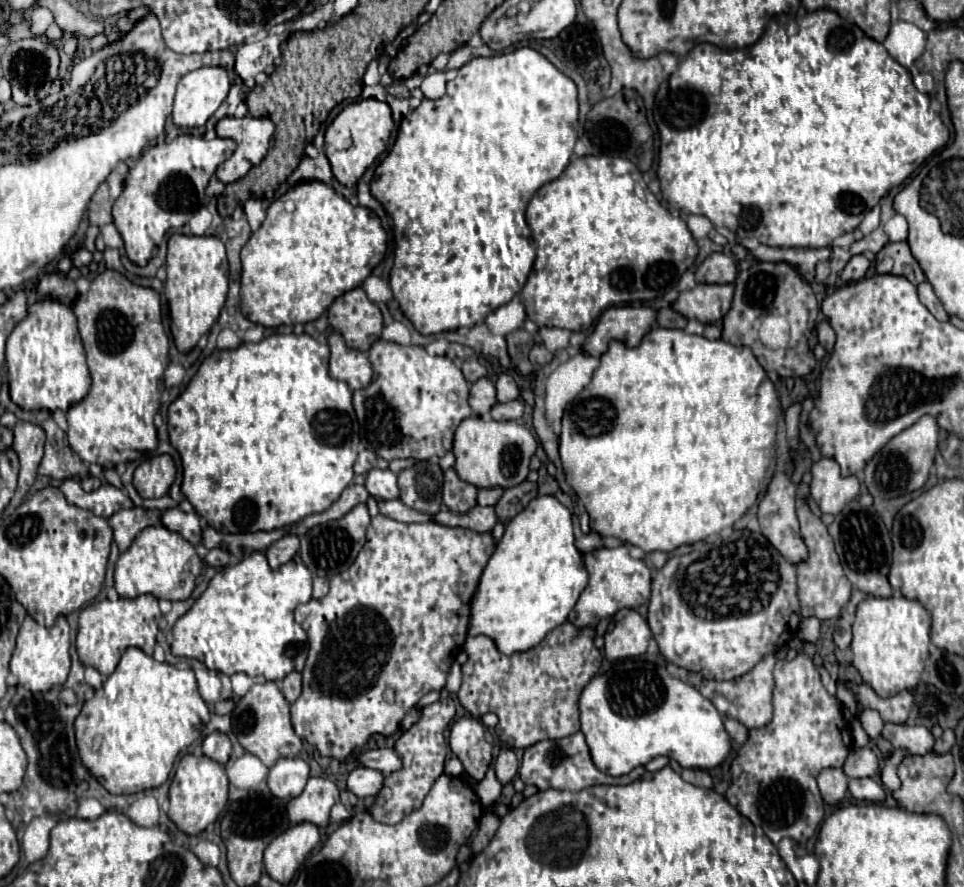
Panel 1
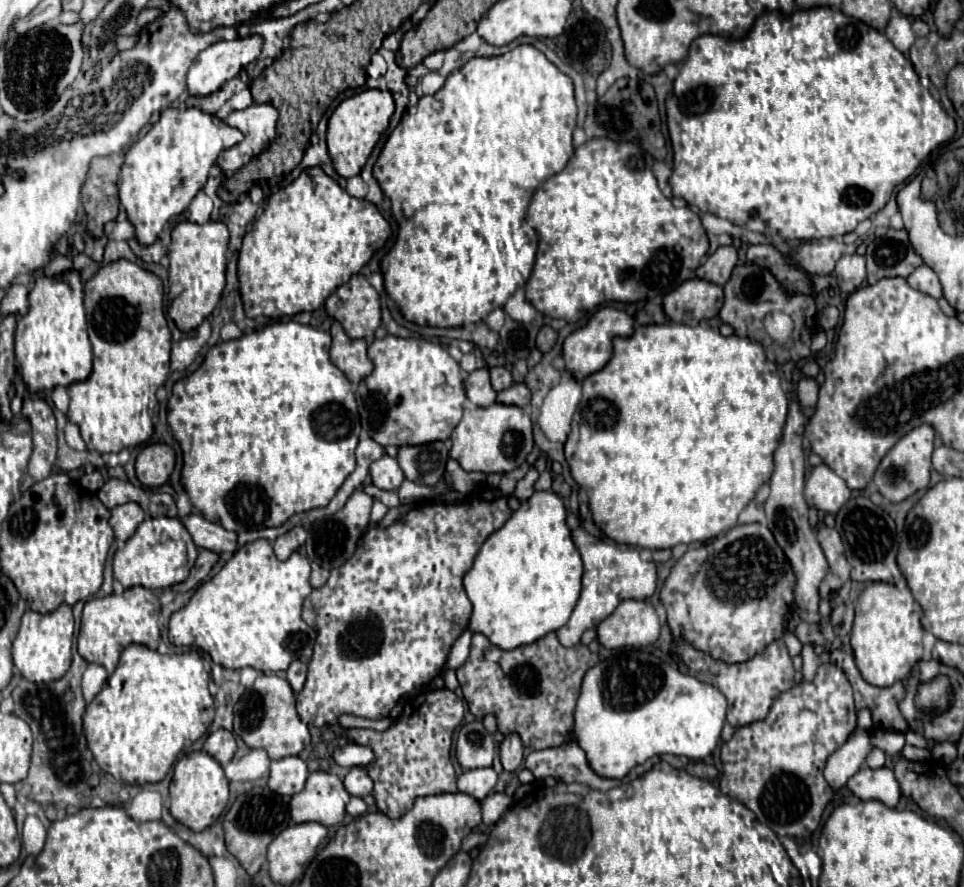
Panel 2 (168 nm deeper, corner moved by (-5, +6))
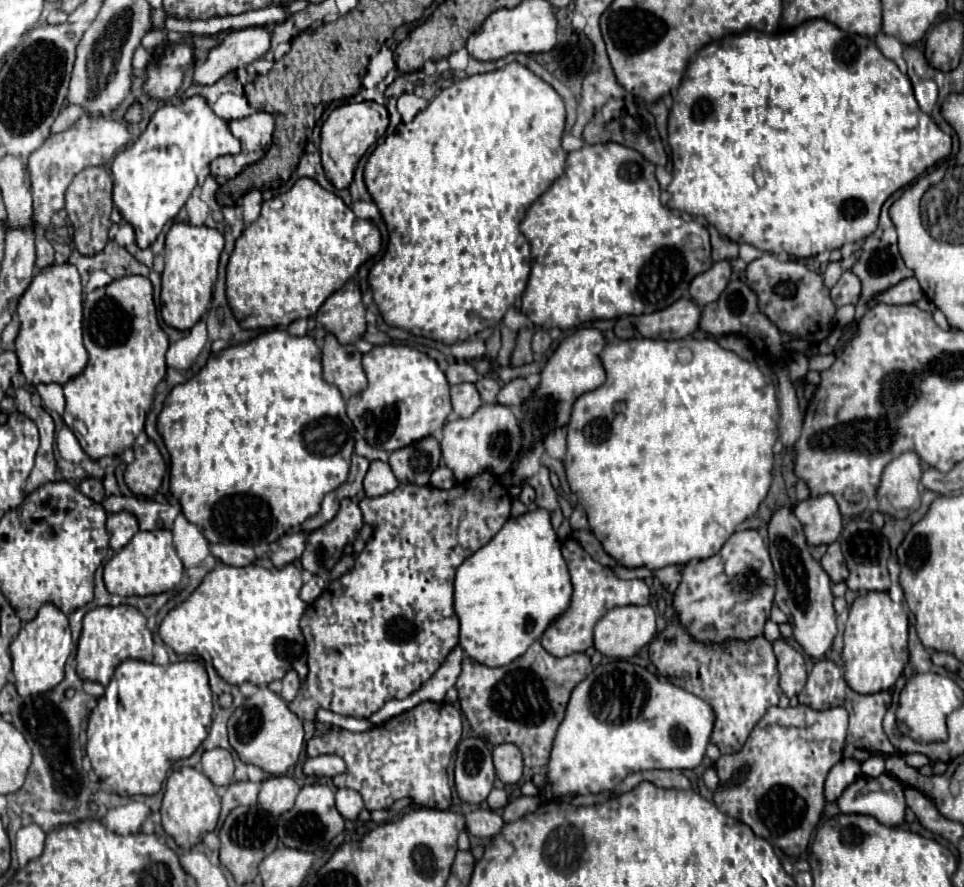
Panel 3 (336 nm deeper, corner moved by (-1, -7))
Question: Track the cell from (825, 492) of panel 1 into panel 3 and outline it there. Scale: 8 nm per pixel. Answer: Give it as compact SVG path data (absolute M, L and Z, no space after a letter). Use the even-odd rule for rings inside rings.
M830 494L796 504L794 514L804 528L810 548L834 542L842 530L842 516L836 500Z

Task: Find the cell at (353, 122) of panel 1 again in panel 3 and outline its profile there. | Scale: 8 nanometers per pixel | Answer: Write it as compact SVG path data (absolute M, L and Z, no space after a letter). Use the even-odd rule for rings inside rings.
M348 102L338 106L322 126L322 142L320 142L320 156L326 178L340 190L348 188L358 166L358 160L366 154L366 150L384 136L388 128L388 110L376 102Z

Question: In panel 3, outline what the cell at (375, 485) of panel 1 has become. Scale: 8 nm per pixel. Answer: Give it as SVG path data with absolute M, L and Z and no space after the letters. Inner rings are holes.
M380 460L370 462L370 468L364 476L366 496L370 496L370 498L372 496L382 496L382 494L392 492L396 486L398 486L398 480L396 480L396 476L392 474L392 470L386 462L380 462Z

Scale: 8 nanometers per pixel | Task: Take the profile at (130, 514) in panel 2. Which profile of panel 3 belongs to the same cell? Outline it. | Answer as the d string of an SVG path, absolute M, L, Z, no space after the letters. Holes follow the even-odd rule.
M118 512L118 514L108 514L108 530L112 534L110 538L110 548L120 550L124 548L130 538L138 532L138 520L130 512Z

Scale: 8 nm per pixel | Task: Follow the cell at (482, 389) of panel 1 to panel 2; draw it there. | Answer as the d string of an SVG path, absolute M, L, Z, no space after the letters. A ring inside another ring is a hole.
M476 369L464 379L466 397L478 407L490 407L496 403L496 391L492 391L488 369Z

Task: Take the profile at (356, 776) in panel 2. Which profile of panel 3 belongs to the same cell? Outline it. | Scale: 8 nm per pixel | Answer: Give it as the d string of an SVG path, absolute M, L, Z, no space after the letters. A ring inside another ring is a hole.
M344 788L344 790L336 792L336 808L344 816L344 820L354 822L358 818L358 814L364 810L364 802L356 790Z

